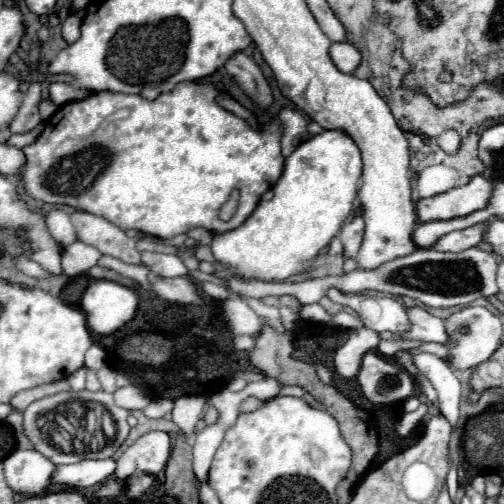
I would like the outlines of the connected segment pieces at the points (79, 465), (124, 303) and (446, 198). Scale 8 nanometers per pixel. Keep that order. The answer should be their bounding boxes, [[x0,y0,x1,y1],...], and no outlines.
[[52,458,116,488],[80,280,138,336],[418,174,494,222]]

